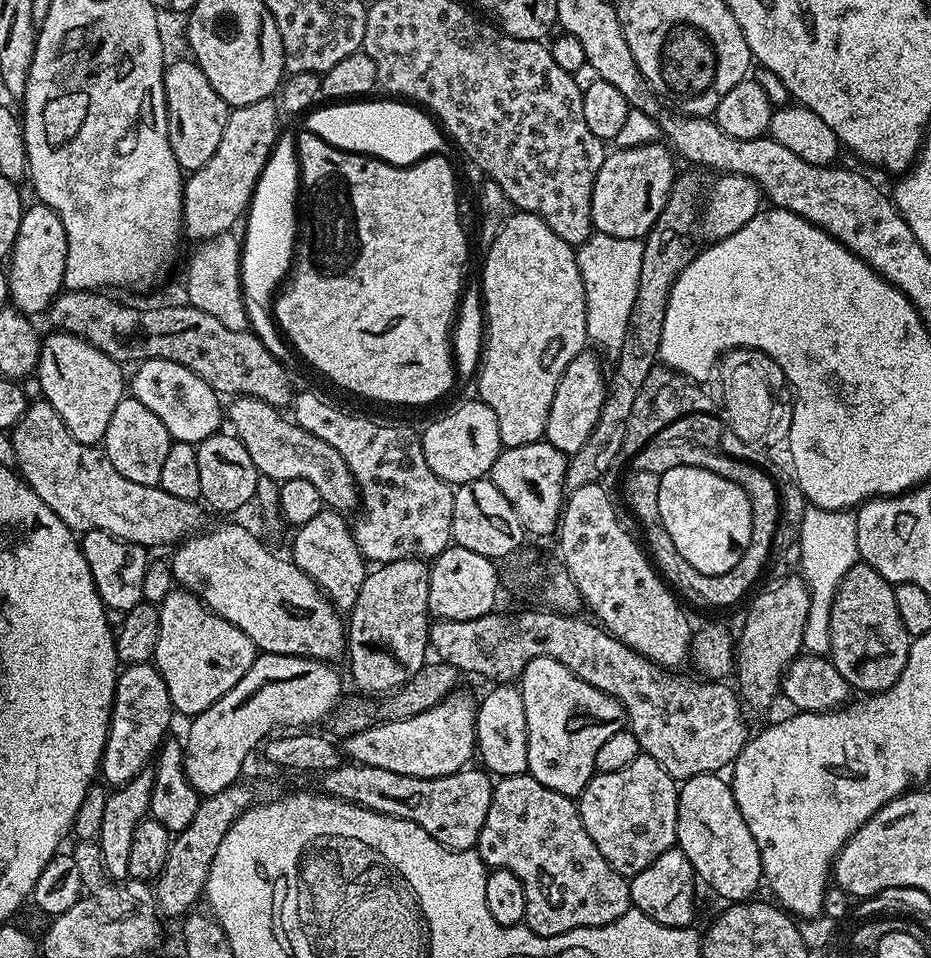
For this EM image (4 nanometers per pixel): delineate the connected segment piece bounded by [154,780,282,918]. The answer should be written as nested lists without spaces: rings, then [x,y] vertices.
[[[252,780],[249,784],[244,783],[237,782],[218,794],[203,797],[198,806],[198,814],[194,814],[194,822],[190,822],[186,830],[173,835],[166,866],[159,878],[154,881],[154,899],[161,917],[183,917],[193,907],[191,904],[196,899],[198,901],[201,899],[210,862],[218,852],[218,846],[226,836],[226,830],[245,810],[277,799],[282,792],[272,780]]]

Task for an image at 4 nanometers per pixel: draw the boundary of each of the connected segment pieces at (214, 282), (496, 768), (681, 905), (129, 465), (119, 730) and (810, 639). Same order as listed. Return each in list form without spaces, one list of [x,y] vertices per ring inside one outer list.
[[[224,232],[212,239],[201,241],[188,266],[186,282],[187,301],[193,308],[200,309],[217,318],[230,330],[245,331],[249,327],[246,306],[242,295],[241,262],[243,247],[239,237]]]
[[[498,684],[479,701],[476,709],[476,747],[483,767],[495,777],[525,775],[528,770],[528,731],[525,707],[519,689],[512,684]]]
[[[673,846],[658,854],[658,858],[654,858],[646,870],[631,877],[628,886],[628,893],[632,895],[631,907],[654,918],[654,922],[662,926],[687,928],[696,916],[696,884],[698,885],[698,877],[692,869],[690,858],[686,858],[679,846]]]
[[[125,398],[118,402],[110,418],[110,426],[106,426],[102,450],[122,478],[130,478],[130,482],[159,485],[162,465],[166,462],[166,454],[172,443],[172,437],[154,410],[146,410],[146,406],[142,406],[142,402],[135,398]]]
[[[155,663],[121,667],[116,678],[106,746],[100,759],[99,775],[103,783],[119,786],[145,771],[169,735],[168,727],[172,724],[172,716],[174,717],[174,709],[170,702],[170,690],[166,690],[166,682]]]
[[[809,506],[802,518],[799,544],[801,562],[799,575],[808,586],[810,614],[806,618],[803,651],[824,654],[830,649],[830,610],[842,578],[858,563],[856,517],[851,511],[831,512]]]

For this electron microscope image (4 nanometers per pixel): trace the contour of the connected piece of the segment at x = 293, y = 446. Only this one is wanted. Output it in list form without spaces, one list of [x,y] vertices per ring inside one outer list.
[[[237,396],[231,403],[226,408],[227,423],[232,423],[231,431],[244,443],[246,450],[250,450],[250,458],[261,477],[268,479],[269,476],[275,482],[306,478],[306,482],[316,487],[325,505],[341,514],[355,513],[361,507],[354,474],[350,466],[346,466],[346,458],[342,458],[330,442],[322,442],[322,438],[302,430],[295,420],[282,414],[281,409],[253,396]]]

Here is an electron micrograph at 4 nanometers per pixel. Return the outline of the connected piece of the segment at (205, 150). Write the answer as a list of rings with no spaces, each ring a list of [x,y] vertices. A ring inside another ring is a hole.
[[[188,58],[176,60],[173,64],[171,61],[165,67],[164,89],[170,150],[174,150],[174,158],[180,160],[181,169],[200,168],[206,162],[210,162],[214,150],[218,150],[218,142],[222,142],[222,130],[226,126],[230,105],[217,94],[214,86],[210,86],[200,67]]]

